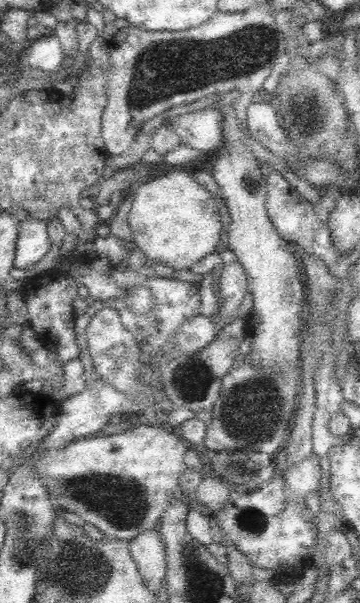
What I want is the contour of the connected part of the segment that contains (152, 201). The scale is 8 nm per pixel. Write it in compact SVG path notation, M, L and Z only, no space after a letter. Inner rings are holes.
M173 171L141 181L133 195L129 211L133 241L147 259L173 267L175 271L191 269L197 261L215 253L223 225L219 207L209 191L193 179L193 173Z

